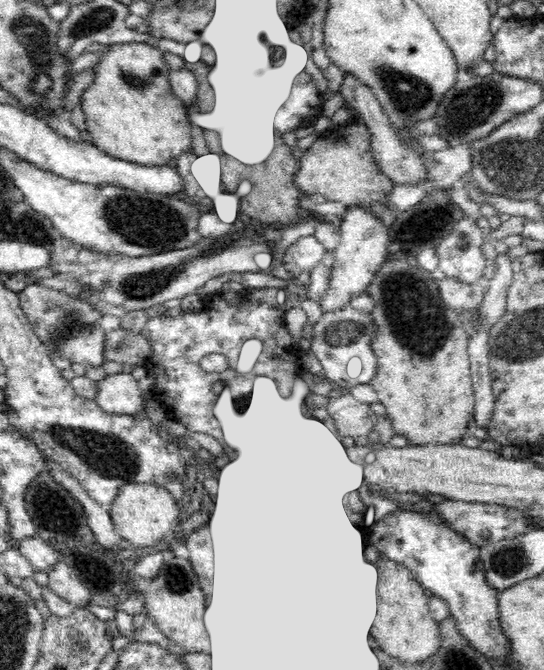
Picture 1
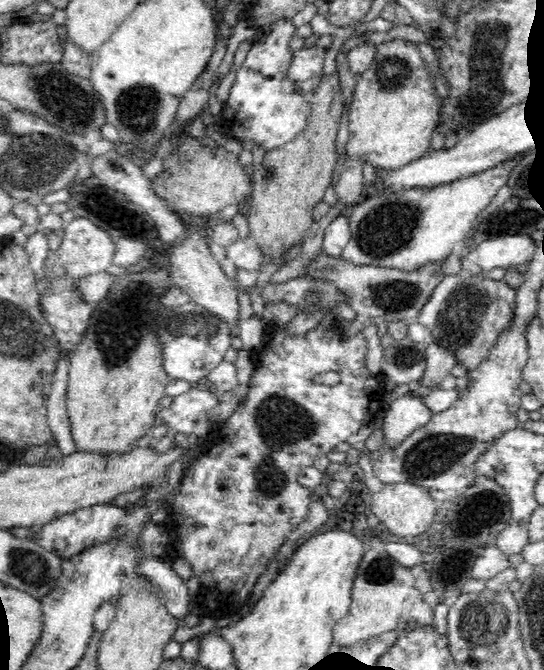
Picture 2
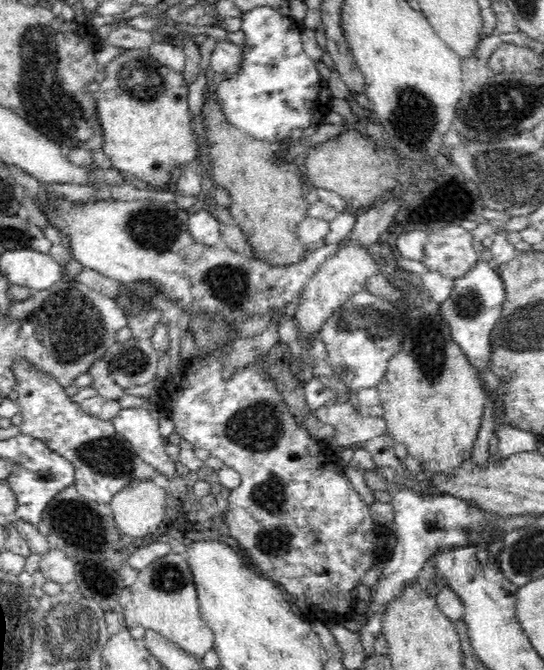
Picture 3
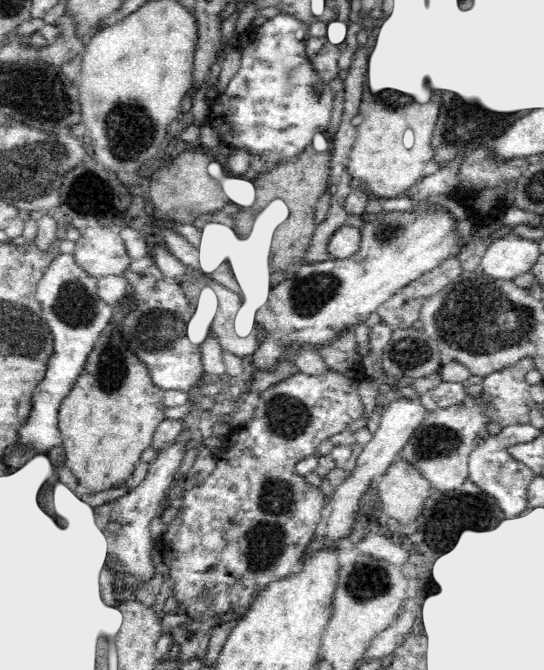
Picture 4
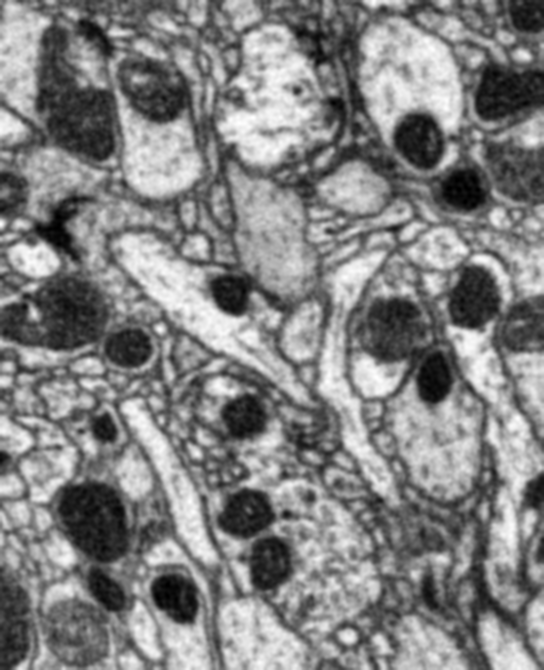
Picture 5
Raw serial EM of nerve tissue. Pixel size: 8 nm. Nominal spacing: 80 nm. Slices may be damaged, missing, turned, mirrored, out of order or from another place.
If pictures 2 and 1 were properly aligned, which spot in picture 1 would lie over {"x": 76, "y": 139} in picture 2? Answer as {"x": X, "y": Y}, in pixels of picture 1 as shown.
{"x": 471, "y": 141}

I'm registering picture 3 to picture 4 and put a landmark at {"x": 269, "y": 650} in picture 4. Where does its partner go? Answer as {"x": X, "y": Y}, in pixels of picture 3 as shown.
{"x": 268, "y": 648}

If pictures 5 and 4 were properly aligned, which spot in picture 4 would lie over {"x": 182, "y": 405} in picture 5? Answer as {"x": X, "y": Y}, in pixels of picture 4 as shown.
{"x": 350, "y": 414}

